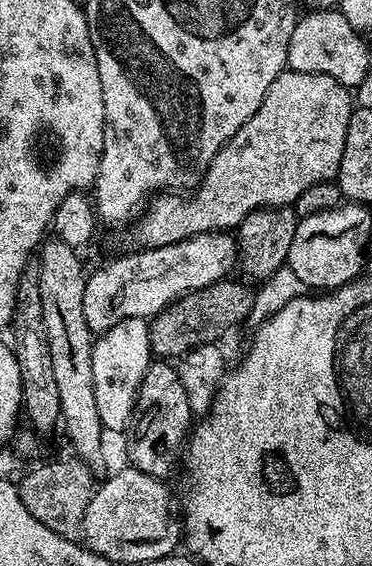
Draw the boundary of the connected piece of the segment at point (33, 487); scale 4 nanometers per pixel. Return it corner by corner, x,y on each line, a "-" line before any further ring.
76,456
61,458
58,462
45,462
34,470
20,475
16,484
19,500
23,500
23,508
44,524
64,538
76,539
83,528
83,516
87,512
87,504
91,500
95,489
90,463
81,461

